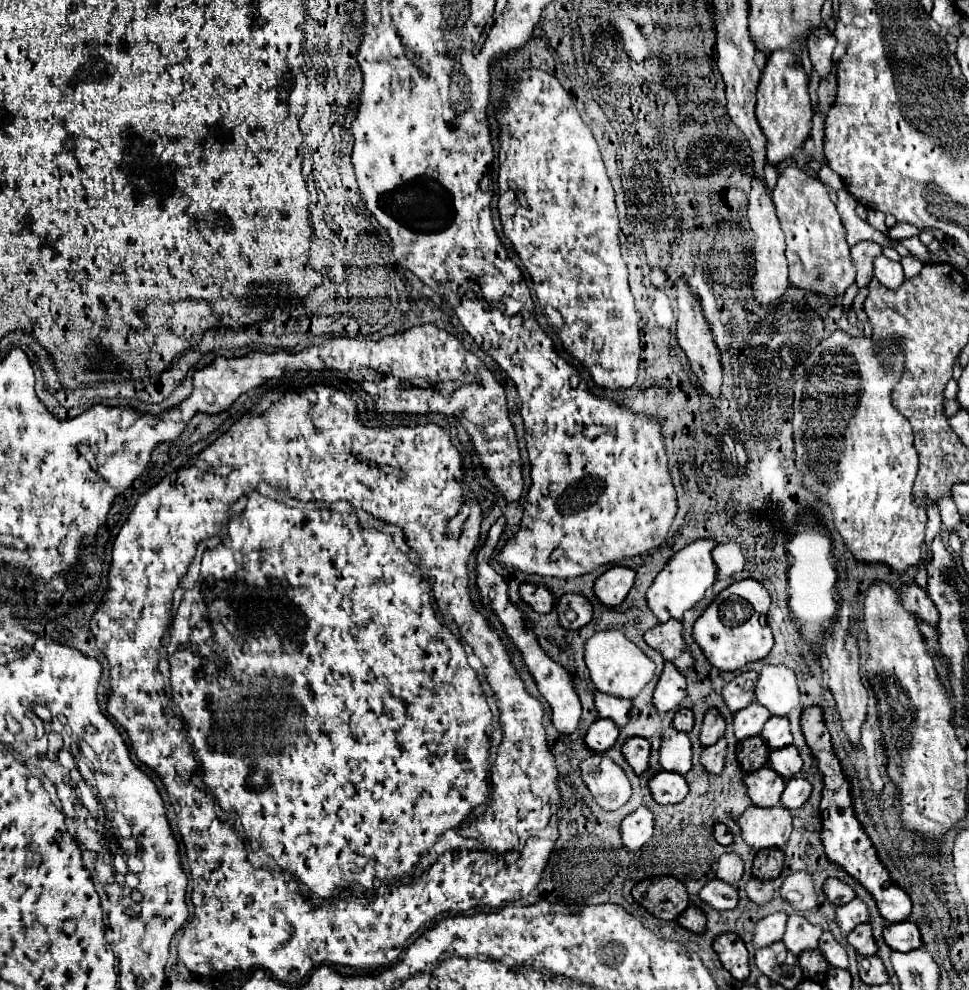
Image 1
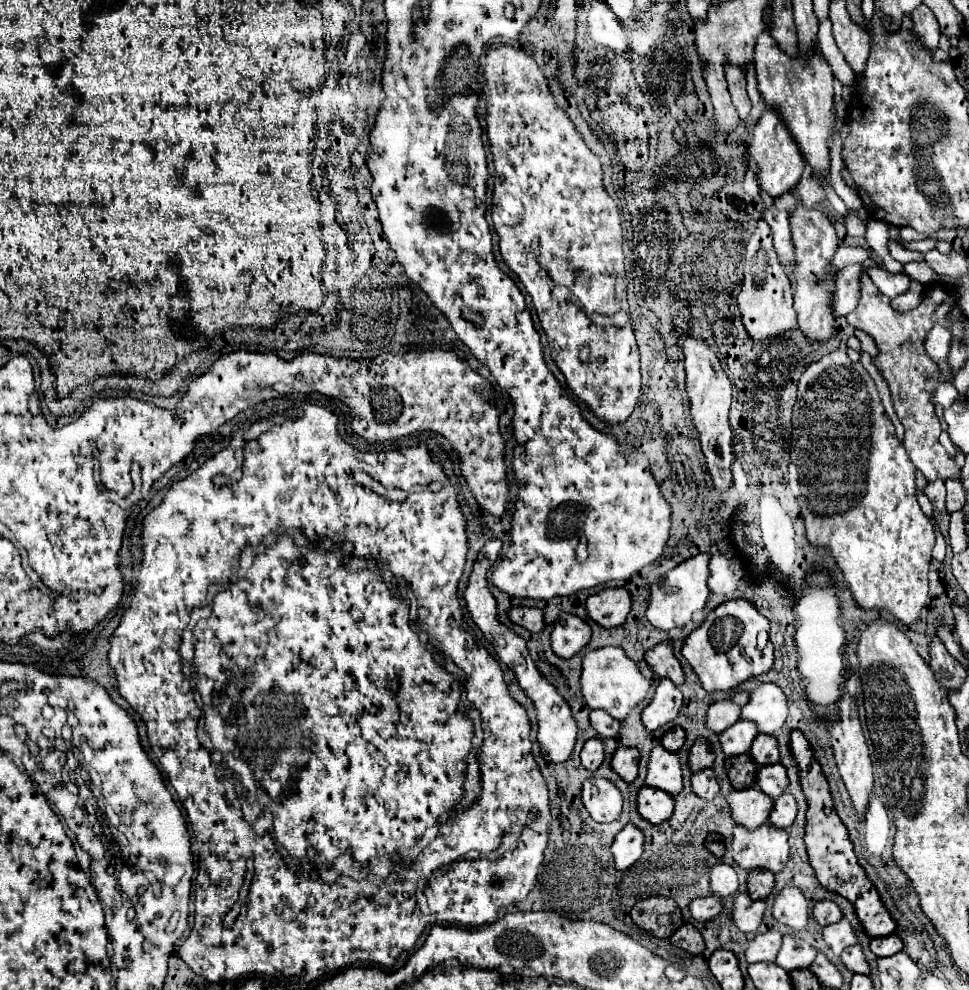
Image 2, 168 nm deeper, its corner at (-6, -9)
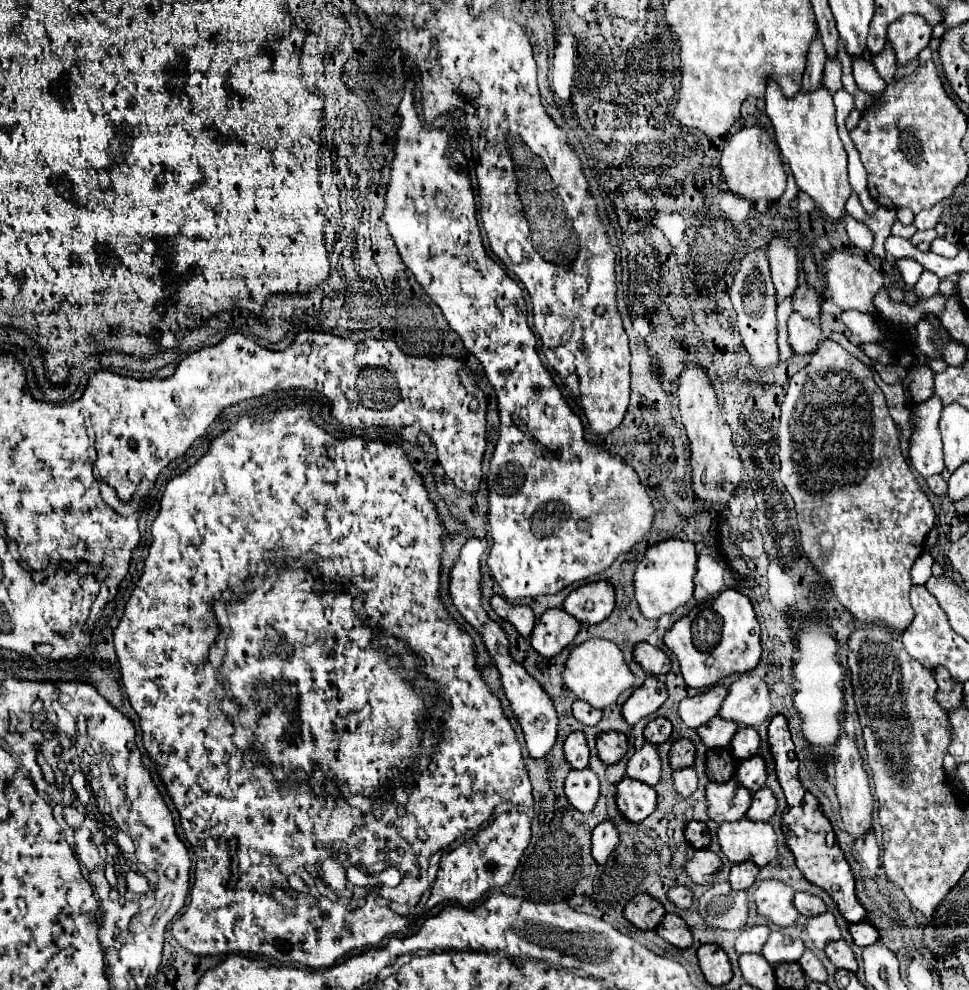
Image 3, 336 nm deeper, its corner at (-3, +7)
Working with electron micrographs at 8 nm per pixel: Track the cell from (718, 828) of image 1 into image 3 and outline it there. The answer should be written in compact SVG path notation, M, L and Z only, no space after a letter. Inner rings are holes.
M689 822L685 826L685 840L691 842L691 846L695 850L703 850L703 848L707 848L711 836L709 836L709 830L703 822Z

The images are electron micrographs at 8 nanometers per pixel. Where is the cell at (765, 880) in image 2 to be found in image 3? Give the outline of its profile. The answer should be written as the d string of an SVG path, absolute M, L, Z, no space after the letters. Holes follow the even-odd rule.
M741 862L741 864L733 864L731 874L729 874L729 884L735 890L747 890L751 888L751 884L755 882L759 874L759 868L753 862Z

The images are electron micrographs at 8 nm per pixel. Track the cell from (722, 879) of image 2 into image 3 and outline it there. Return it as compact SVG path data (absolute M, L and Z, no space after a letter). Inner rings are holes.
M697 850L695 856L685 864L685 874L695 884L709 884L713 874L721 868L721 858L709 850Z

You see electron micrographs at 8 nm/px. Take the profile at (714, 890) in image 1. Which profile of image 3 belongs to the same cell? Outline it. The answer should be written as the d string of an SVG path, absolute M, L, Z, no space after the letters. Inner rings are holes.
M675 886L667 892L667 898L671 904L675 904L677 908L689 908L691 906L691 890L687 886Z

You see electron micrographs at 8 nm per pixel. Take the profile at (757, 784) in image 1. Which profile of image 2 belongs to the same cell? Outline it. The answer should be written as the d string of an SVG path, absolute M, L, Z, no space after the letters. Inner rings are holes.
M744 788L732 790L728 794L728 804L736 824L754 830L768 822L768 812L772 812L774 800L764 796L764 792L758 792L758 788Z

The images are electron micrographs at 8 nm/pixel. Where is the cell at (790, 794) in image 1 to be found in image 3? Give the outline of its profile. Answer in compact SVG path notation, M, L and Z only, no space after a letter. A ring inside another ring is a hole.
M769 788L757 790L753 792L753 800L751 800L747 818L757 820L757 822L769 822L769 818L775 814L775 808L777 808L777 800L773 792Z

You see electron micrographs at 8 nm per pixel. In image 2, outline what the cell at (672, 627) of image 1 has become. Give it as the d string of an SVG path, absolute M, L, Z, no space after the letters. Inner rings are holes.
M664 640L650 648L644 658L660 678L670 678L678 686L684 682L684 670L674 656L674 644L670 640Z

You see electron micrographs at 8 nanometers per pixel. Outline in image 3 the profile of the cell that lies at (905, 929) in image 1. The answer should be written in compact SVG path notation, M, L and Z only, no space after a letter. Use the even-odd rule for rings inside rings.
M857 922L857 924L849 924L849 932L853 936L853 944L865 948L869 944L875 944L879 934L877 928L873 928L869 922Z

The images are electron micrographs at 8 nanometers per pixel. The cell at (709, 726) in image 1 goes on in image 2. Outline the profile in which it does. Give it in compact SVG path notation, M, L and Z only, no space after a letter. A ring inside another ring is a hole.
M698 738L696 740L696 744L690 750L688 764L690 764L692 772L710 768L714 764L714 752L712 752L712 746L710 746L710 742L706 738Z

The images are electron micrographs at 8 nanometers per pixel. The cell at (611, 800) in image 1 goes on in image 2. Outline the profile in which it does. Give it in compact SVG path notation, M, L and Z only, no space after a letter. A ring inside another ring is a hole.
M592 776L582 786L582 802L596 822L614 822L622 814L624 796L612 780Z

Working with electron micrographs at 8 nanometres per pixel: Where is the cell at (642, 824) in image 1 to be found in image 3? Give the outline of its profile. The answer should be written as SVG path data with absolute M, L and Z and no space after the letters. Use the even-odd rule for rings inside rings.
M605 820L601 824L597 824L591 832L591 856L597 864L605 864L611 850L617 846L619 842L619 834L613 826L613 822Z

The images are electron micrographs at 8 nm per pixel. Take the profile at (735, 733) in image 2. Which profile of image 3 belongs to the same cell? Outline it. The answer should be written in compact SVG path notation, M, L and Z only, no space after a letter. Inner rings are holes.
M715 716L713 720L701 724L701 728L697 728L697 736L701 738L701 742L707 748L725 748L729 746L731 736L737 732L737 724L733 722L725 722L719 716Z

